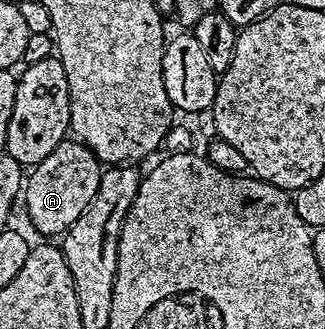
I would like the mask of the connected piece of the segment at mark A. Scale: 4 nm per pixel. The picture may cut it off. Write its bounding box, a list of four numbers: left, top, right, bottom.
[22,137,102,237]

